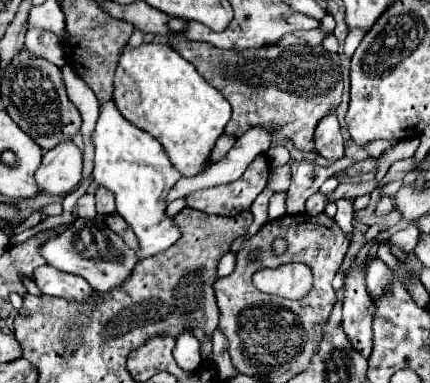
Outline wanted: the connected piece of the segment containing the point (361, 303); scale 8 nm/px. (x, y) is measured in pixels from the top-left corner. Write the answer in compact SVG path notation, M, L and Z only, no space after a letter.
M365 271L345 273L345 299L343 299L343 329L353 347L369 357L373 349L373 299L365 285Z

